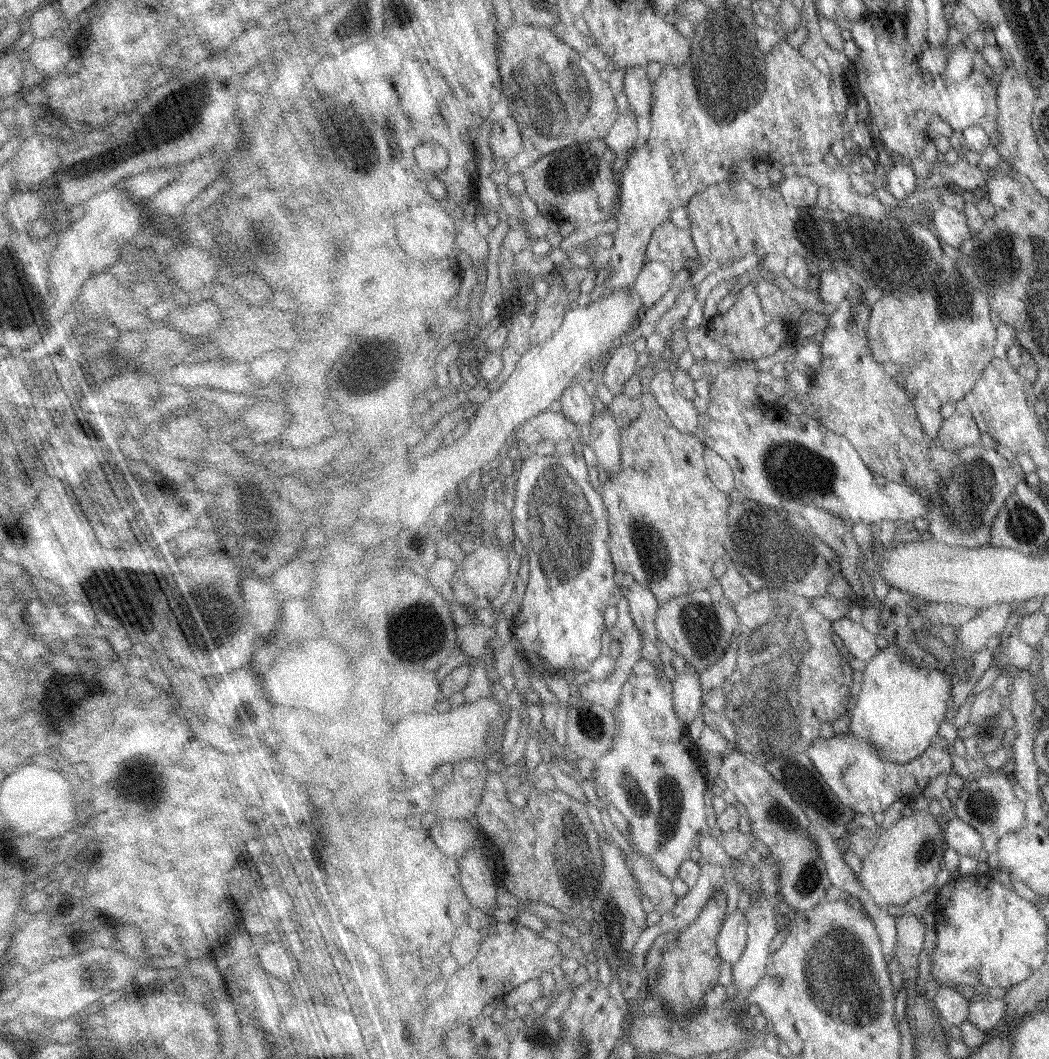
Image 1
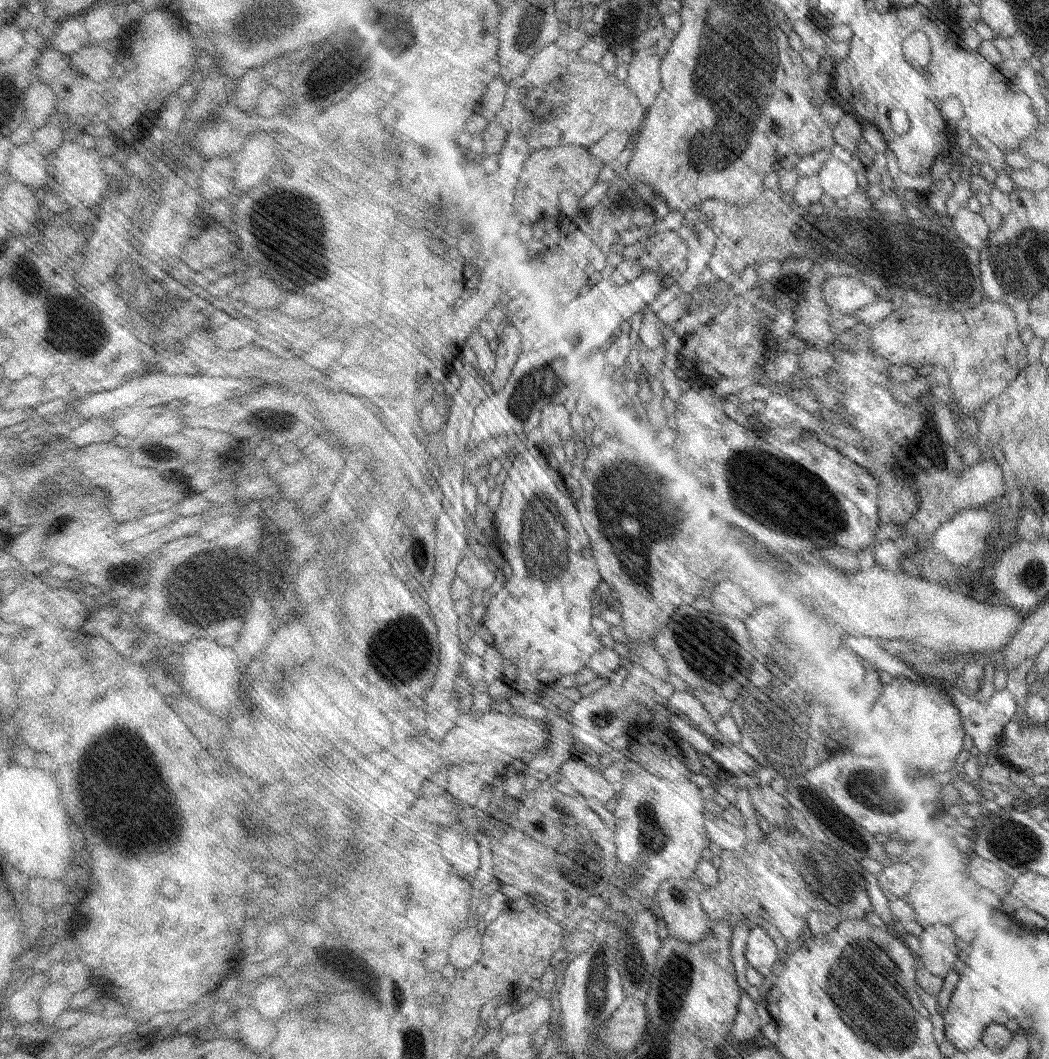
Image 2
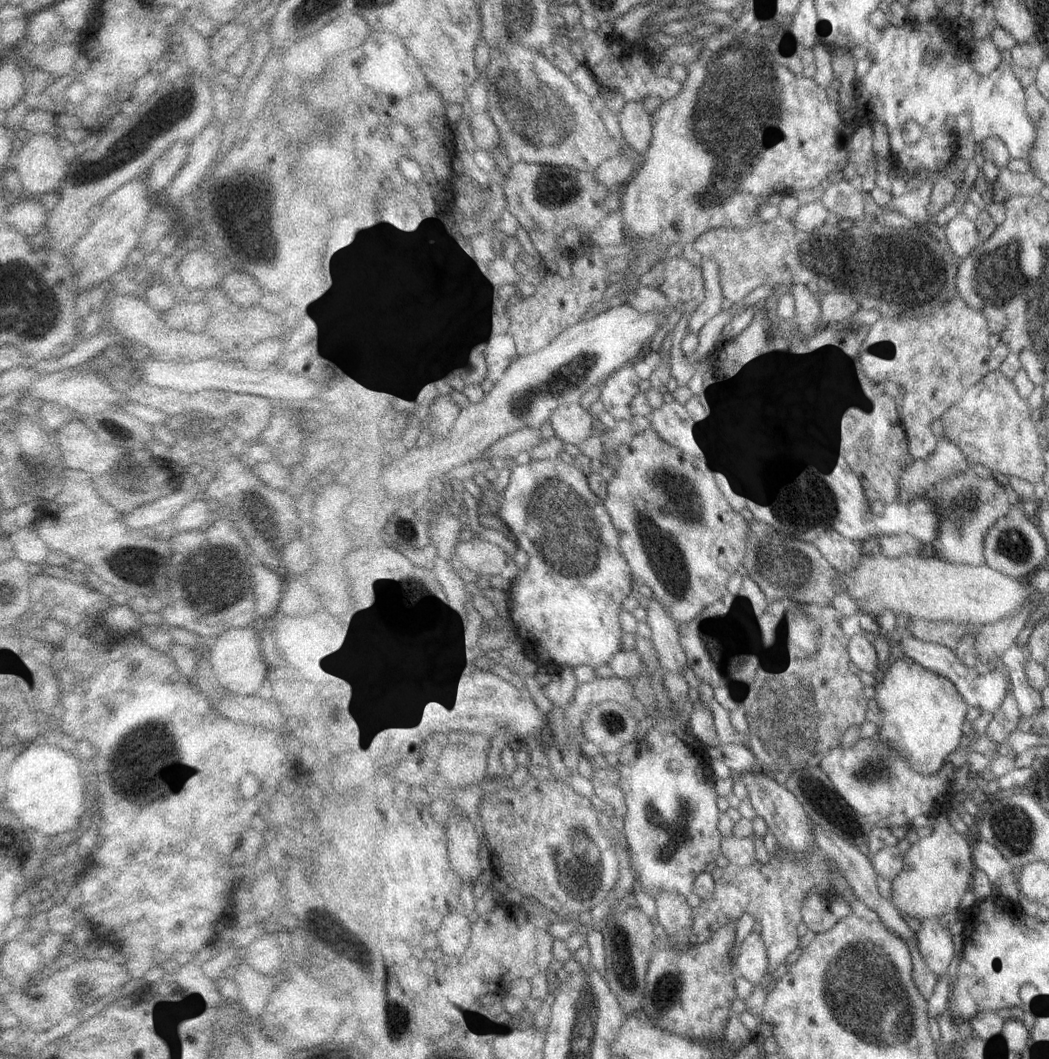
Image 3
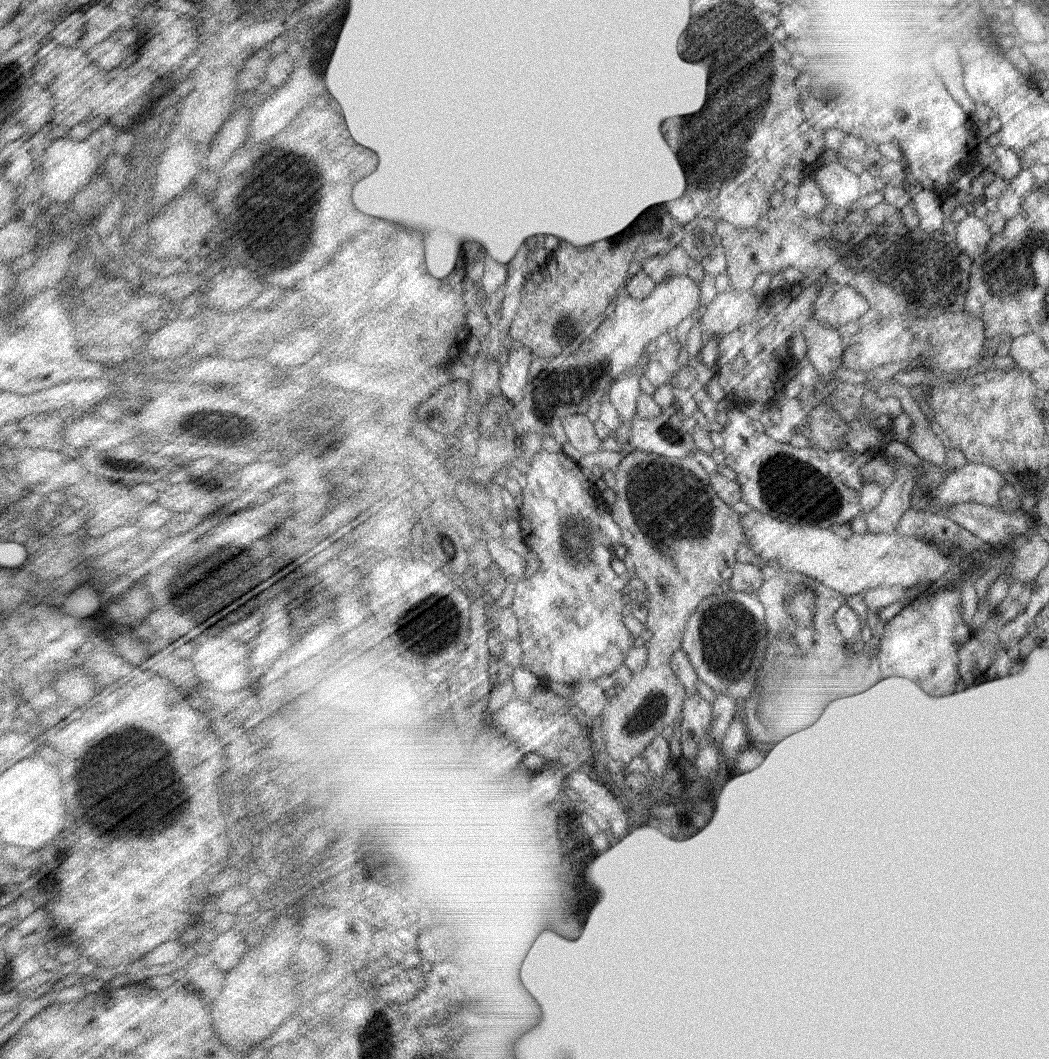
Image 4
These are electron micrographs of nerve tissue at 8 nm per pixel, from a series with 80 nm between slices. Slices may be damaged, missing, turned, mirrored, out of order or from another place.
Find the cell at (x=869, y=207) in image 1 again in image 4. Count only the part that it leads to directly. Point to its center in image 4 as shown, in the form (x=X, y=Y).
(x=844, y=189)

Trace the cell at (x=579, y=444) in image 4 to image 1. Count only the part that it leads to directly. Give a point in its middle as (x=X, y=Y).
(x=575, y=402)

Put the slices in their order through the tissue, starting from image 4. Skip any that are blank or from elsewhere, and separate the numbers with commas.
4, 2, 3, 1

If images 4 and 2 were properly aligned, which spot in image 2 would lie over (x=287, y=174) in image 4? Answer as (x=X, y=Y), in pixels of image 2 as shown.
(x=295, y=201)

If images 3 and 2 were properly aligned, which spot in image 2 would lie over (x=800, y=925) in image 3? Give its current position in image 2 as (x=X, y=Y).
(x=801, y=920)

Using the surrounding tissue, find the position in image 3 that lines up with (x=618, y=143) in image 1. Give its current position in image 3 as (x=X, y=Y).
(x=609, y=174)

